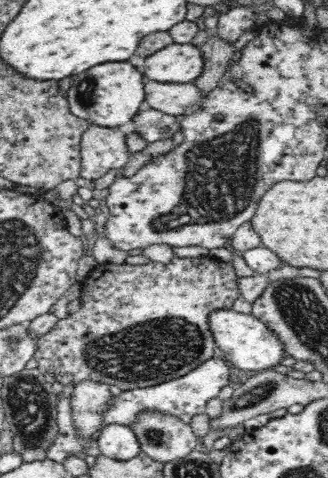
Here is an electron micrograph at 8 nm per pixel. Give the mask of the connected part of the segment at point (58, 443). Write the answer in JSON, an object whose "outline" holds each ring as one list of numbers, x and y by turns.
{"outline":[[68,397,58,401,58,435,47,453,47,458,52,461,62,462,68,455,81,455,84,447,97,445,95,440,100,430,94,435,94,441,92,442,84,442,84,440,76,438,76,430,74,430,69,402,70,398,68,399]]}

